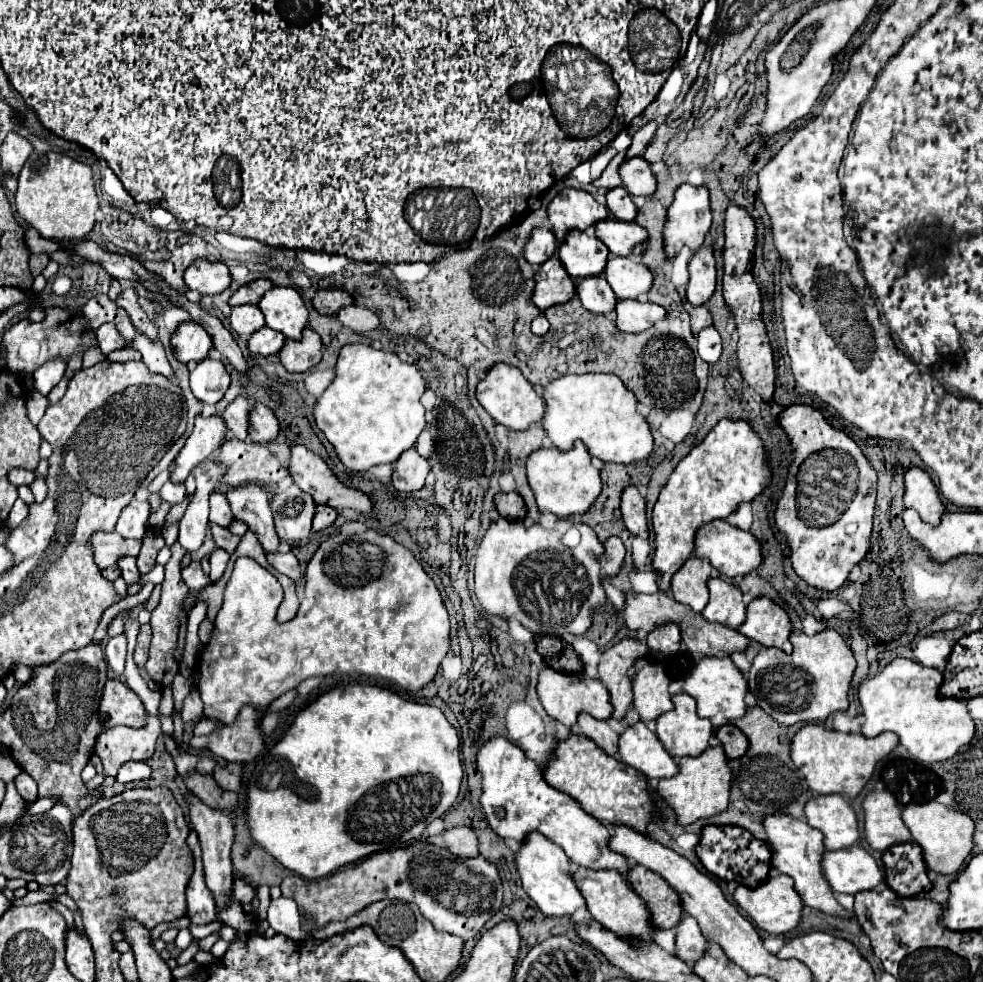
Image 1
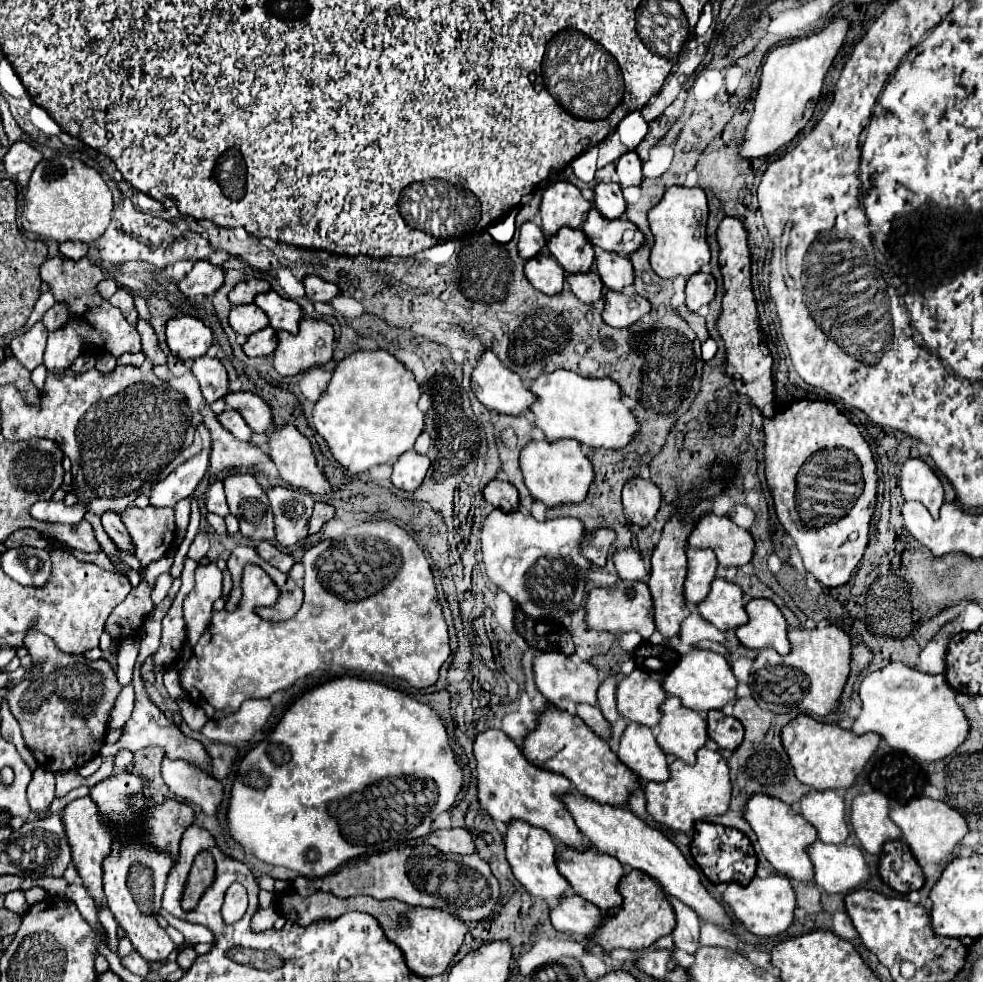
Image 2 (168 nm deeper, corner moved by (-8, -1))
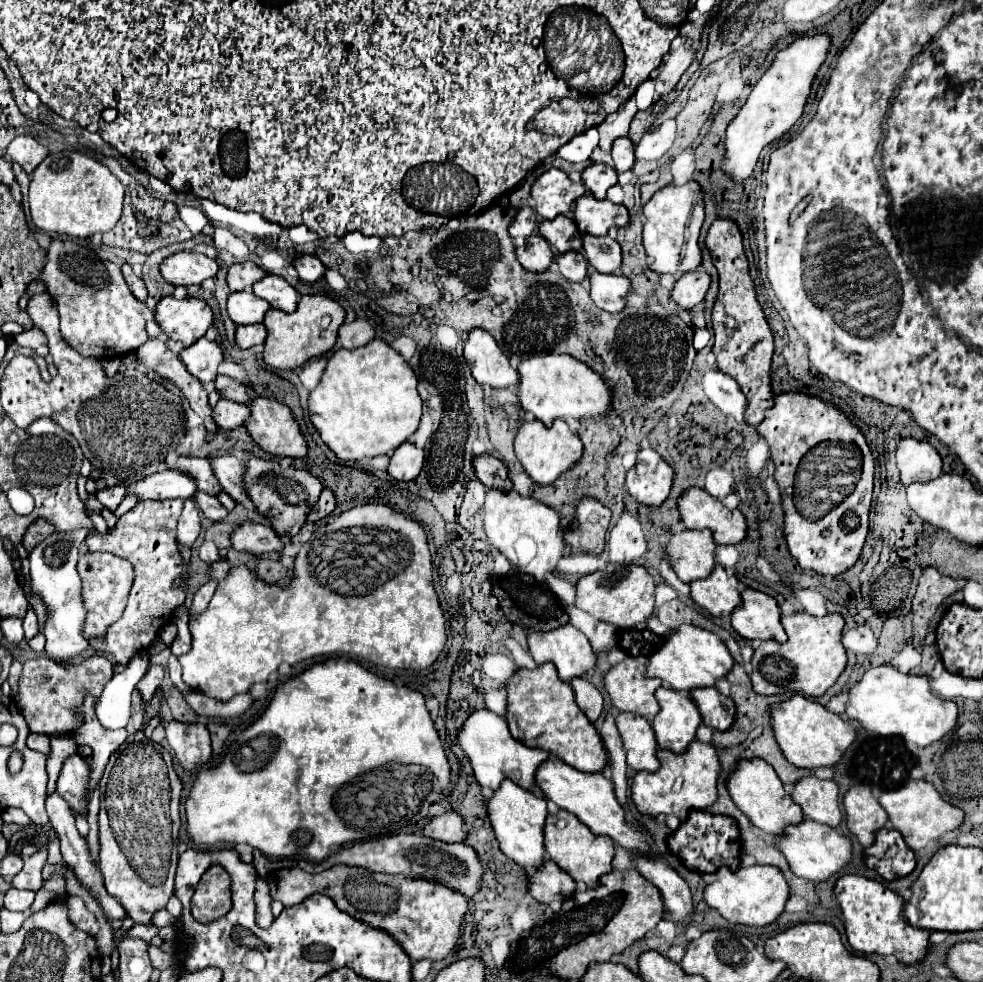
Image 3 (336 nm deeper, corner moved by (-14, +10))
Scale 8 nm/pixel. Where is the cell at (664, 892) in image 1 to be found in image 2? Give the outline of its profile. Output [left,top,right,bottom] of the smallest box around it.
[588,871,674,953]

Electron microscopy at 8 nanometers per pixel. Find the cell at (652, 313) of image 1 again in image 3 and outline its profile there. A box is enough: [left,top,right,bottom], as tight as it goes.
[590,270,630,312]

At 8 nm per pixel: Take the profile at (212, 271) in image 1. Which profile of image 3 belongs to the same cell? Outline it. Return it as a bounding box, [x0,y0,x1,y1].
[160,252,218,286]

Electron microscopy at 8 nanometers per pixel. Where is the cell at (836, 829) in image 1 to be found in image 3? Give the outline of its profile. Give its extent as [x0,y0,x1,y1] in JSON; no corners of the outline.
[792,776,842,828]

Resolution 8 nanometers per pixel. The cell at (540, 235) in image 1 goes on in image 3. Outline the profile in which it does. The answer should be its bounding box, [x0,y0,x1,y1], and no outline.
[510,206,538,238]

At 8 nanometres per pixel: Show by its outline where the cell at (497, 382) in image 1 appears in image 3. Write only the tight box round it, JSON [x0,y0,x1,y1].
[464,328,518,388]

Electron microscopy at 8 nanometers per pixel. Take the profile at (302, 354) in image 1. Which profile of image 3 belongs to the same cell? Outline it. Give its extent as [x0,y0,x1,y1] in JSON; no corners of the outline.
[264,294,346,370]

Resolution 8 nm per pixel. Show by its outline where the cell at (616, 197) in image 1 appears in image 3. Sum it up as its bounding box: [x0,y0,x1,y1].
[582,164,618,200]

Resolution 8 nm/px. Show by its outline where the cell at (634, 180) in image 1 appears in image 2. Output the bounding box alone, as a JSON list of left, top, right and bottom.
[616,151,642,187]

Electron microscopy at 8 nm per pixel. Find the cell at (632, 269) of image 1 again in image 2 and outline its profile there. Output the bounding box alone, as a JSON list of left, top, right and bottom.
[594,249,634,291]

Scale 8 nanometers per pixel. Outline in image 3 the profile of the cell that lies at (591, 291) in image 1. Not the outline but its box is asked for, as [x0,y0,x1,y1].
[556,252,588,282]

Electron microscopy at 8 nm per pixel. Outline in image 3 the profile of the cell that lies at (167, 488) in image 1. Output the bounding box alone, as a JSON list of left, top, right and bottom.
[178,498,200,546]

